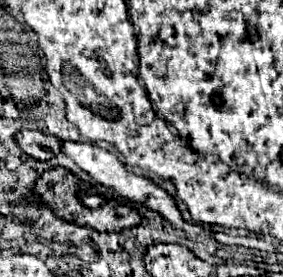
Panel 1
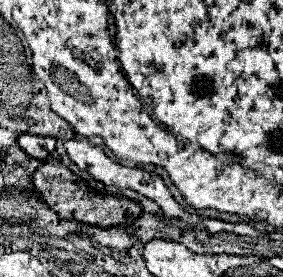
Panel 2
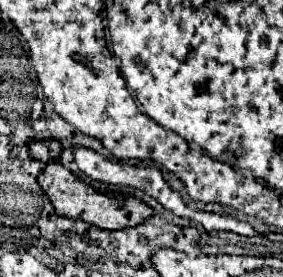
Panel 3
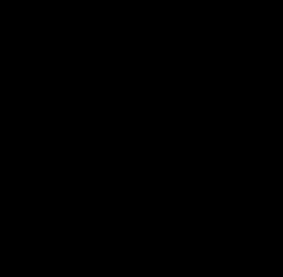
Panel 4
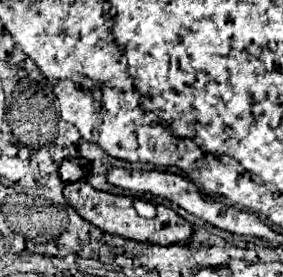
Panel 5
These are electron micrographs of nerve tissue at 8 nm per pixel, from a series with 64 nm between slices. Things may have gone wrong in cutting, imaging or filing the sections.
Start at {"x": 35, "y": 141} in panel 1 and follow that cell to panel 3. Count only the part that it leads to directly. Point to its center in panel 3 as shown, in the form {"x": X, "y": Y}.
{"x": 46, "y": 151}

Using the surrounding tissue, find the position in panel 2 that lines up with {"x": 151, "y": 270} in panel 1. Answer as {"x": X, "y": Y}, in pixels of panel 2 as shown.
{"x": 145, "y": 261}

